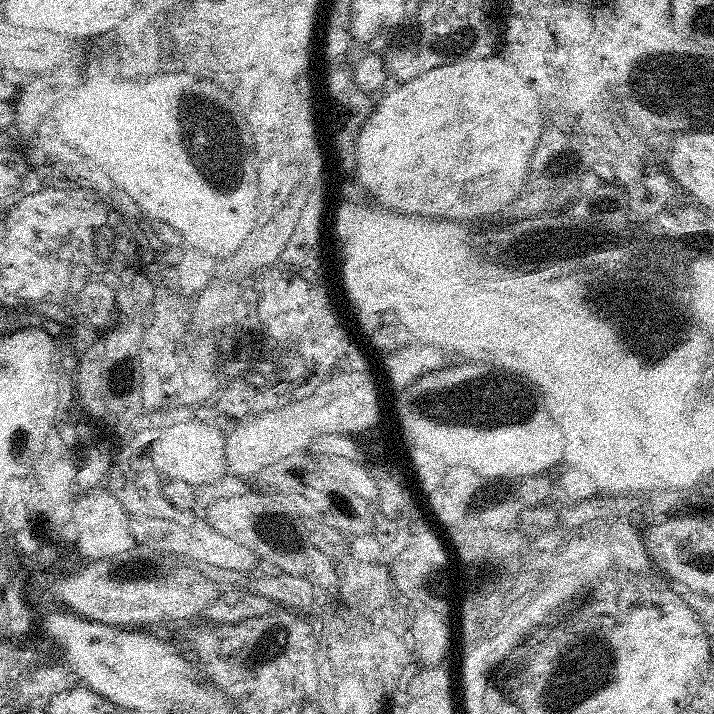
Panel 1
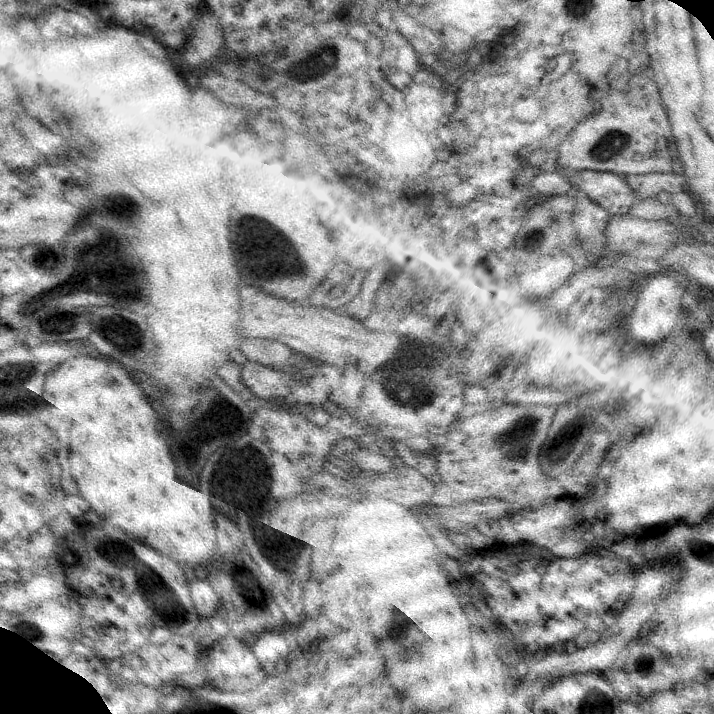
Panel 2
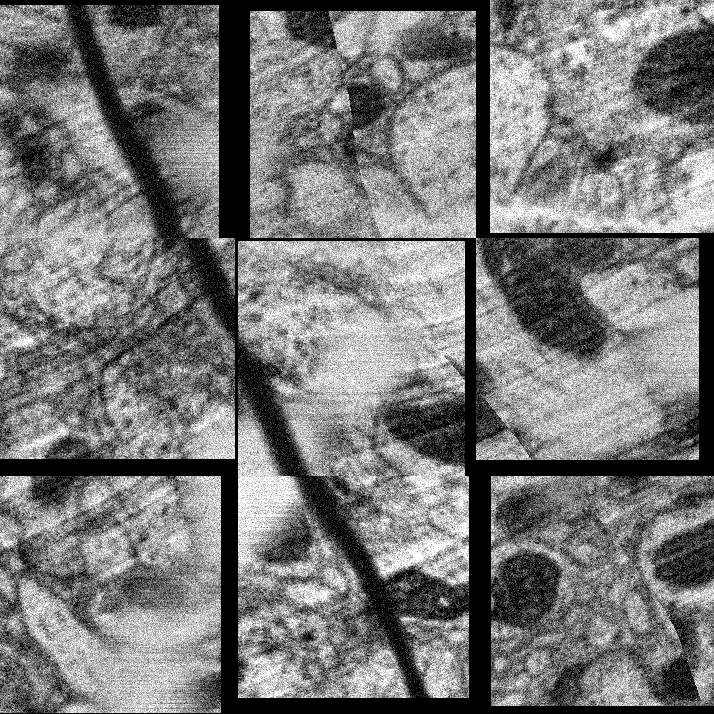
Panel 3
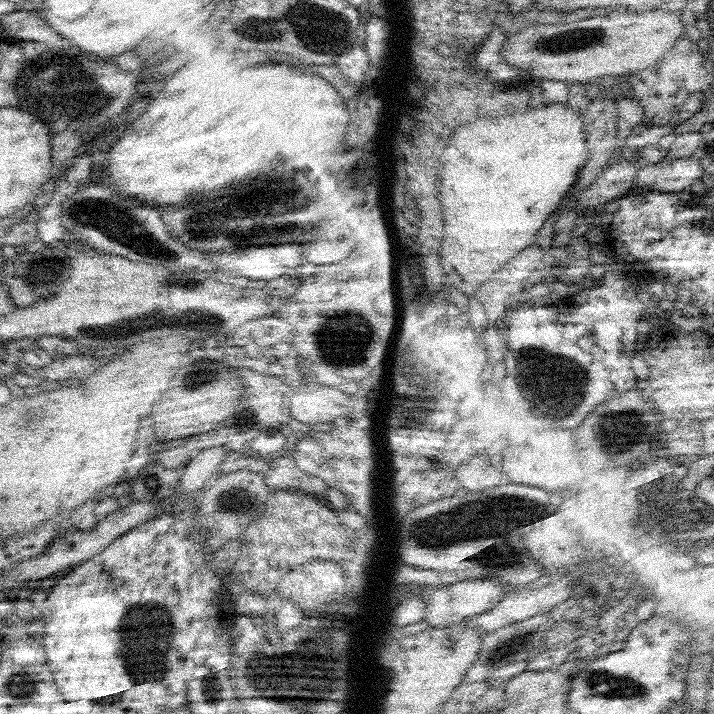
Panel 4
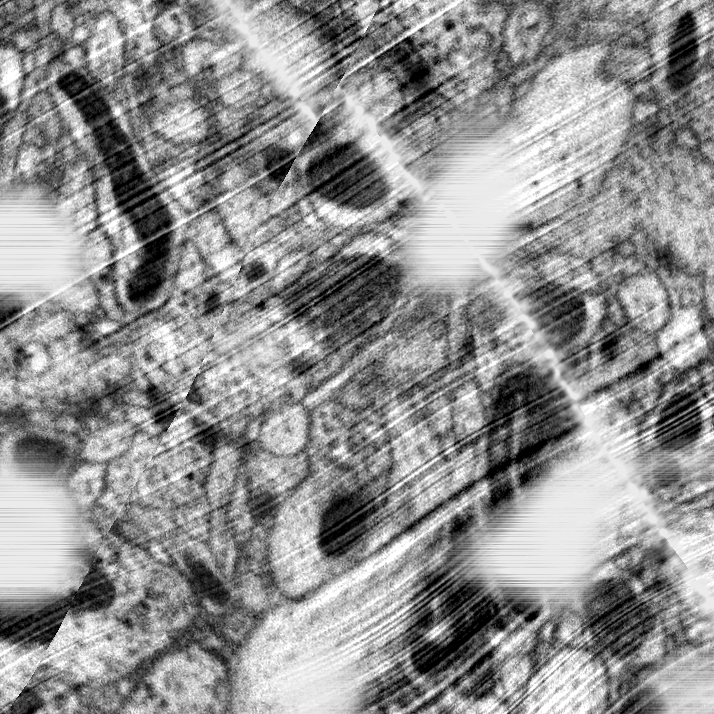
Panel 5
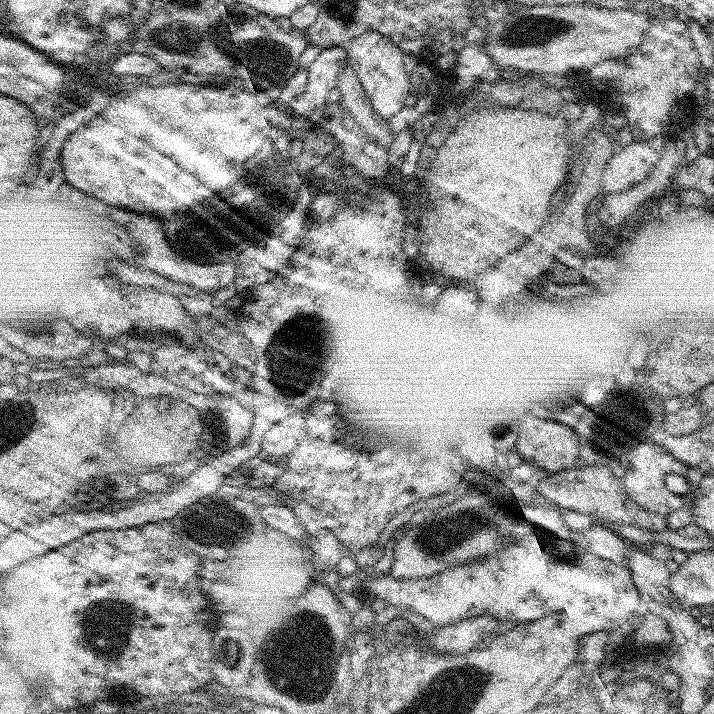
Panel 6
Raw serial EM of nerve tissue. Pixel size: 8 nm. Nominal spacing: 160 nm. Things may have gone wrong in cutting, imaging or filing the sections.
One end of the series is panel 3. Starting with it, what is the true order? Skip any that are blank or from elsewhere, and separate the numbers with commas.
3, 1, 2, 5, 4, 6

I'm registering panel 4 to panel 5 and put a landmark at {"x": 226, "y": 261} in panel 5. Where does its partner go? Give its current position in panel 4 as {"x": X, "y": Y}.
{"x": 497, "y": 453}

